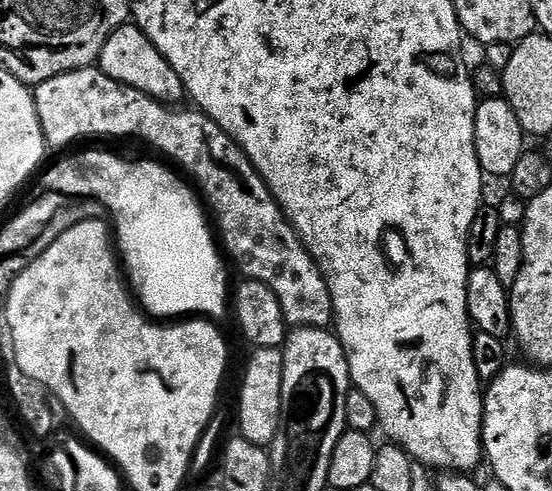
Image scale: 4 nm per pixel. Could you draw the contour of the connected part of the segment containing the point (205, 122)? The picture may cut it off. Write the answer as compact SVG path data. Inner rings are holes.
M98 66L78 68L57 78L49 78L36 85L33 95L48 149L63 148L74 140L87 140L90 136L136 136L137 139L152 144L157 151L164 152L168 156L168 161L176 160L188 172L186 175L193 184L195 179L194 187L201 193L213 217L218 239L225 252L227 247L226 255L231 255L235 259L236 266L244 272L242 275L246 279L260 280L273 290L273 294L277 294L277 302L281 302L281 310L288 325L292 329L327 328L332 323L331 291L319 263L311 257L303 244L303 239L287 221L287 215L279 209L279 203L273 198L267 183L263 181L253 162L249 162L249 158L239 149L237 142L233 142L233 138L229 138L229 134L225 134L225 130L221 130L221 126L213 122L213 118L209 118L194 106L168 106L133 86L125 86L109 78L109 74L102 72Z

